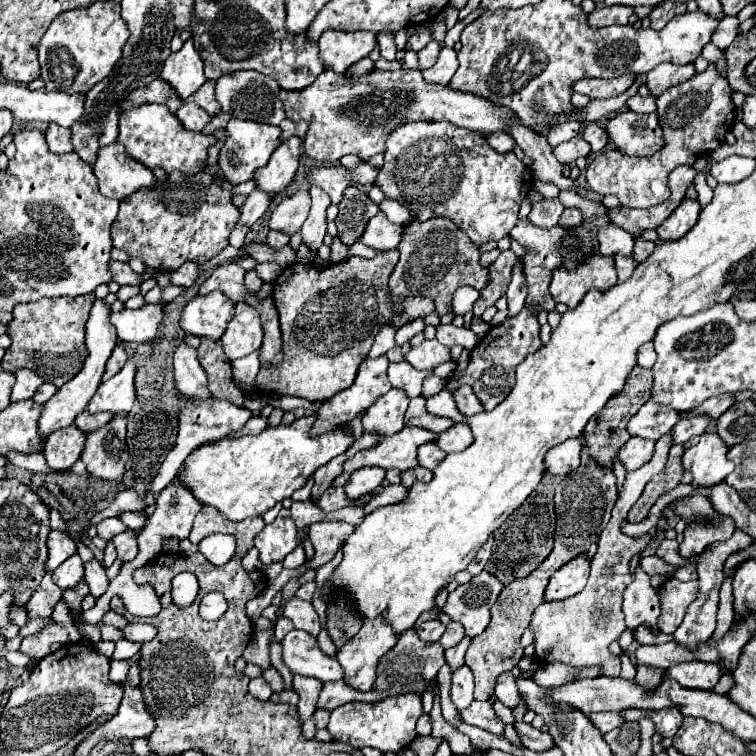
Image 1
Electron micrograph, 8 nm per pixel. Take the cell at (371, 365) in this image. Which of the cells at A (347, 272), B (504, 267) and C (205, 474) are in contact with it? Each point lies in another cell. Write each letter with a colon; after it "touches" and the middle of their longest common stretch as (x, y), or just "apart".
A: touches (352, 381)
B: apart
C: touches (325, 430)

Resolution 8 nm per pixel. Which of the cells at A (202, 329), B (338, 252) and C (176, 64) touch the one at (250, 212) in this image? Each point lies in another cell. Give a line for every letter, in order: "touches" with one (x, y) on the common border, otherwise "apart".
A: apart
B: apart
C: apart

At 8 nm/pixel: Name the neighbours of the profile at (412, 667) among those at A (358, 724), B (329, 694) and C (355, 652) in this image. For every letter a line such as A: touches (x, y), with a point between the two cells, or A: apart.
A: touches (405, 693)
B: touches (381, 691)
C: touches (380, 659)

